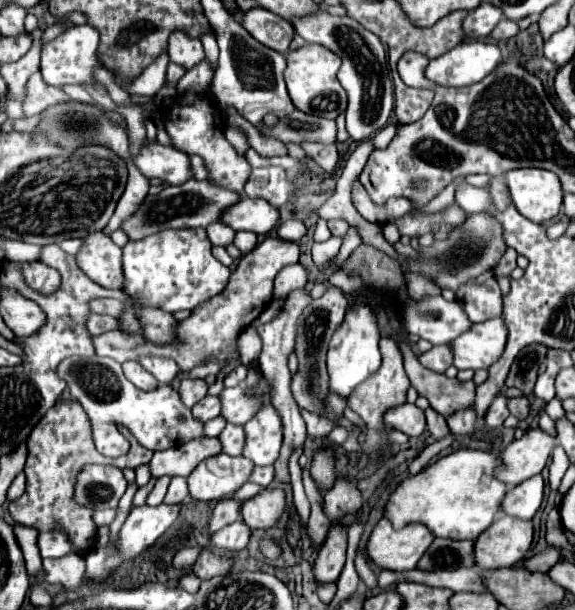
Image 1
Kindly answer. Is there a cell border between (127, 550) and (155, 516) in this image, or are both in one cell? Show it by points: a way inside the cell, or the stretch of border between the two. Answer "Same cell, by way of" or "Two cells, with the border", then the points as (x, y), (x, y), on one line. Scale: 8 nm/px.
Same cell, by way of (139, 534)

